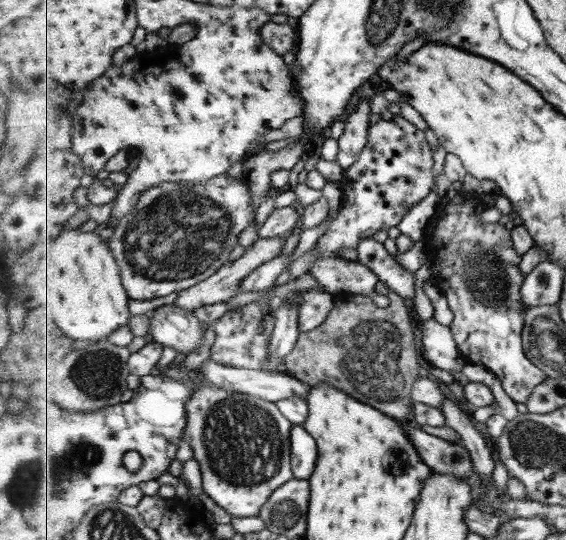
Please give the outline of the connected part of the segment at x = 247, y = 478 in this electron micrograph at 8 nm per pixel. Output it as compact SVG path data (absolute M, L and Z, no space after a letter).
M203 384L201 391L187 404L187 430L184 440L193 446L194 459L202 469L204 491L221 507L237 517L257 517L271 496L283 485L296 479L292 465L292 430L294 424L281 412L277 402L251 395L233 395L227 388Z

